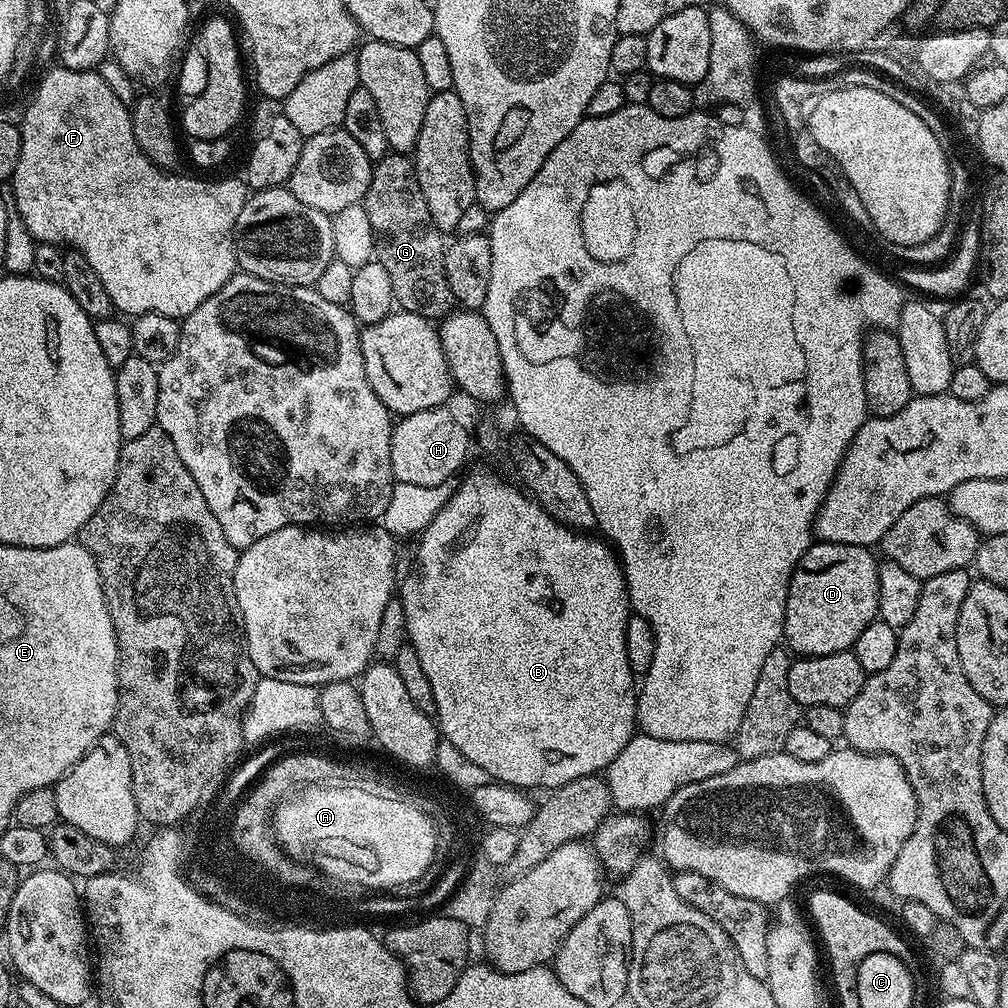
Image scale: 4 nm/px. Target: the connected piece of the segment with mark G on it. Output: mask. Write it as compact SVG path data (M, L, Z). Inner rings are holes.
M389 154L375 161L370 186L362 203L366 210L366 218L370 218L370 230L376 243L374 256L390 278L395 303L403 311L425 316L427 320L433 322L443 320L445 316L451 314L458 303L450 288L450 282L444 276L446 236L440 231L434 218L430 218L430 206L426 206L426 198L422 198L422 186L418 186L415 163L404 154Z

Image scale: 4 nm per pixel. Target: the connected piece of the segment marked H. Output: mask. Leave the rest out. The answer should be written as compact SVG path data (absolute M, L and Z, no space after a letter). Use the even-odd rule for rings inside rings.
M431 408L401 417L391 434L390 460L393 479L400 484L433 488L449 483L461 468L470 446L468 434L449 409Z

